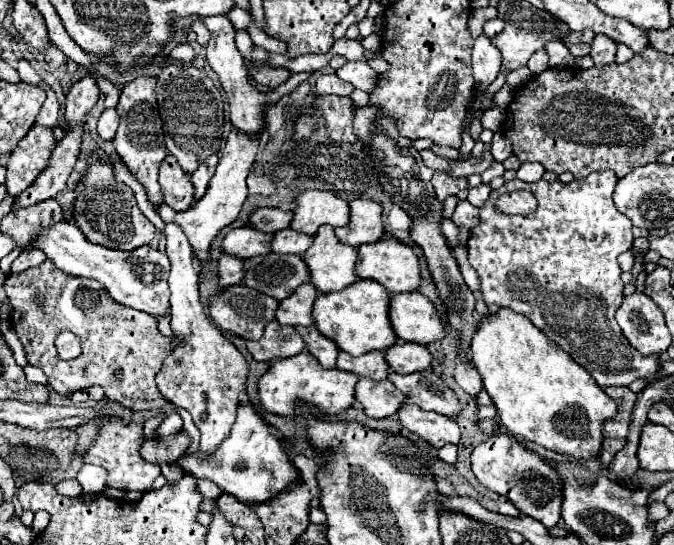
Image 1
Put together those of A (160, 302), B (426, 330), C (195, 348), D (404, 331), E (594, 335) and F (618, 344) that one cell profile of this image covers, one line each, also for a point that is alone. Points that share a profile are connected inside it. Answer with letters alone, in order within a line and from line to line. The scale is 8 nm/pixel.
A
B D
C
E F

